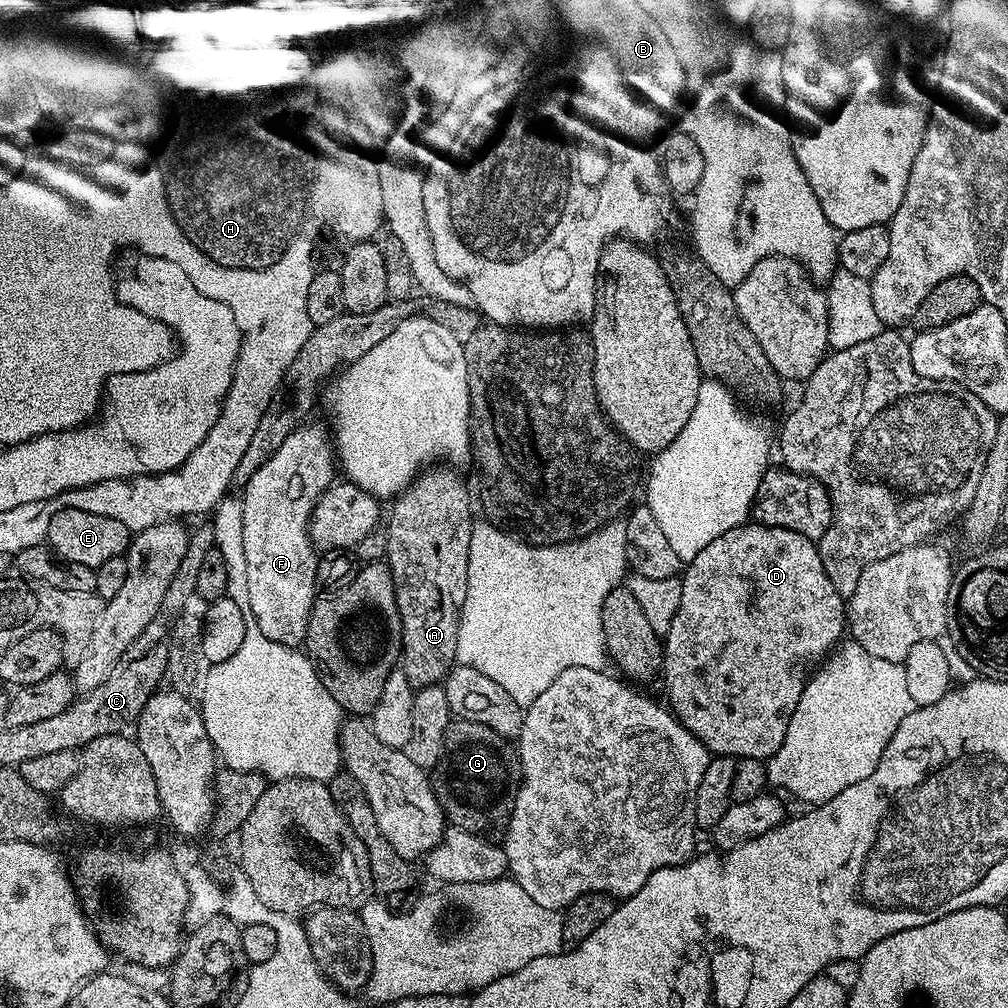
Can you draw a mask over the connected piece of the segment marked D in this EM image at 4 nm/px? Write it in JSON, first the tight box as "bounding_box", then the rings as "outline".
{"bounding_box":[662,522,845,762],"outline":[[[745,522],[734,530],[726,530],[722,538],[714,538],[714,542],[710,542],[710,546],[702,550],[702,554],[687,561],[679,579],[682,582],[682,602],[678,602],[678,614],[674,614],[674,622],[670,622],[670,630],[662,638],[664,650],[662,677],[664,676],[664,688],[668,691],[667,707],[683,728],[690,730],[694,738],[698,738],[707,746],[709,753],[767,762],[776,753],[778,746],[782,746],[782,738],[786,738],[786,726],[790,726],[790,718],[804,692],[806,677],[809,675],[808,667],[818,663],[824,655],[825,659],[841,643],[840,635],[845,635],[845,597],[840,595],[834,582],[830,582],[830,574],[826,574],[826,566],[822,566],[817,541],[802,534],[794,534],[794,530],[755,522]]]}

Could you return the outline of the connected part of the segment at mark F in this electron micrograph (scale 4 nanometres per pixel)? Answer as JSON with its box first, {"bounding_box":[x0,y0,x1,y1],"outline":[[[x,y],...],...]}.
{"bounding_box":[239,423,338,648],"outline":[[[301,423],[259,467],[242,489],[244,501],[239,505],[243,517],[250,610],[266,638],[288,648],[303,645],[308,633],[312,603],[318,595],[318,550],[312,544],[308,523],[318,498],[334,483],[332,475],[338,472],[329,429],[310,423]]]}

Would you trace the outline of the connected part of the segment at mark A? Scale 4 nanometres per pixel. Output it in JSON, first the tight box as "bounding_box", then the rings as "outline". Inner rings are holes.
{"bounding_box":[386,466,474,690],"outline":[[[452,466],[421,471],[412,485],[391,501],[392,513],[386,516],[386,563],[392,571],[402,618],[402,671],[416,690],[440,684],[456,664],[460,607],[466,598],[470,530],[474,523],[468,488],[456,472]]]}

